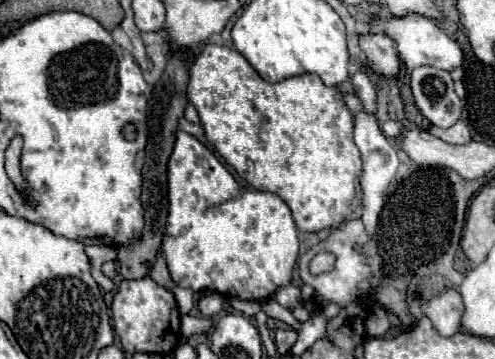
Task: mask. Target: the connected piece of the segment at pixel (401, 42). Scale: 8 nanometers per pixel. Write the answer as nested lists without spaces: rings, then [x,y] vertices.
[[[405,16],[405,18],[383,18],[371,22],[371,32],[387,32],[395,42],[401,60],[407,64],[407,70],[413,70],[417,66],[433,66],[451,72],[453,68],[463,66],[463,50],[457,44],[457,40],[449,38],[431,18],[425,16]]]

